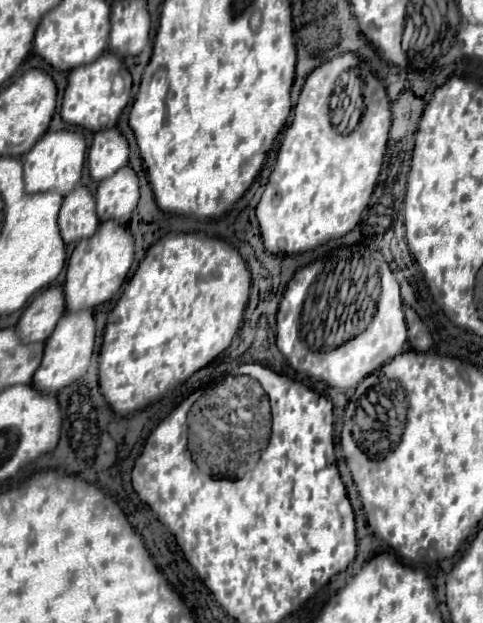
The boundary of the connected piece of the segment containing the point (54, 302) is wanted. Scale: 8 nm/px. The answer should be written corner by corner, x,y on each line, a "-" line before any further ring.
48,287
38,293
32,303
24,309
18,321
18,333
24,343
46,341
54,331
58,319
66,309
66,301
62,297
62,287

